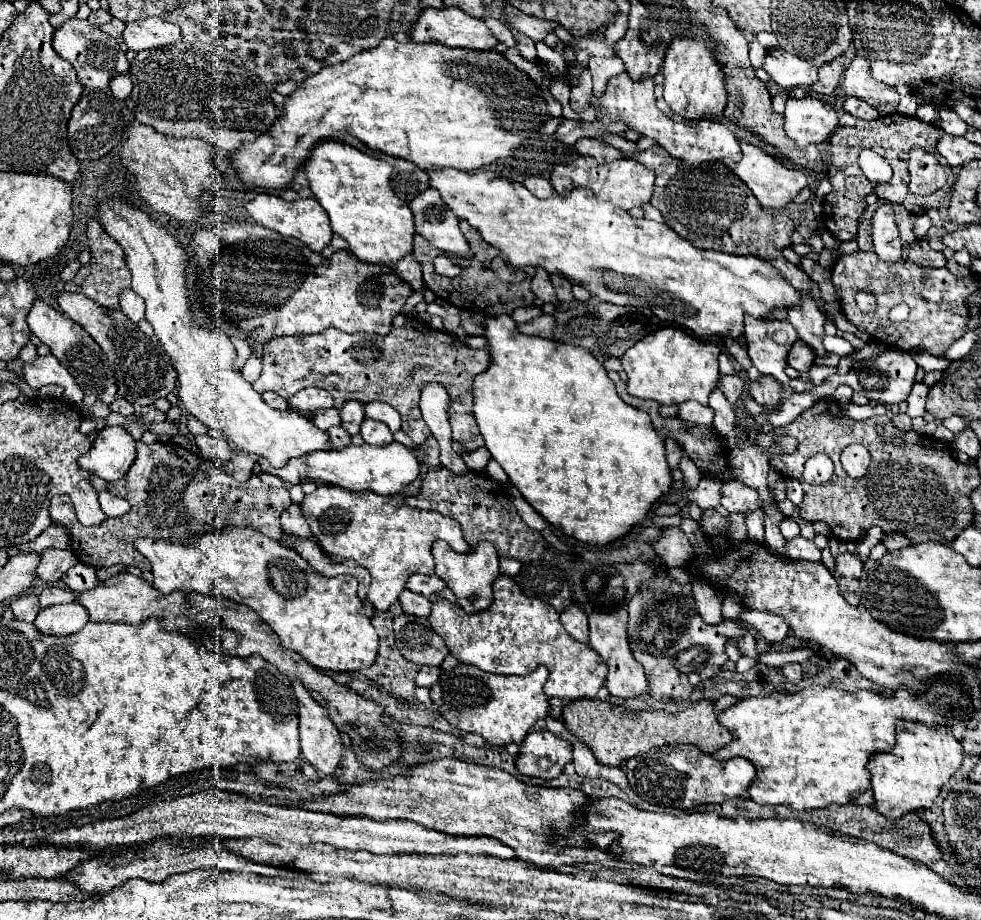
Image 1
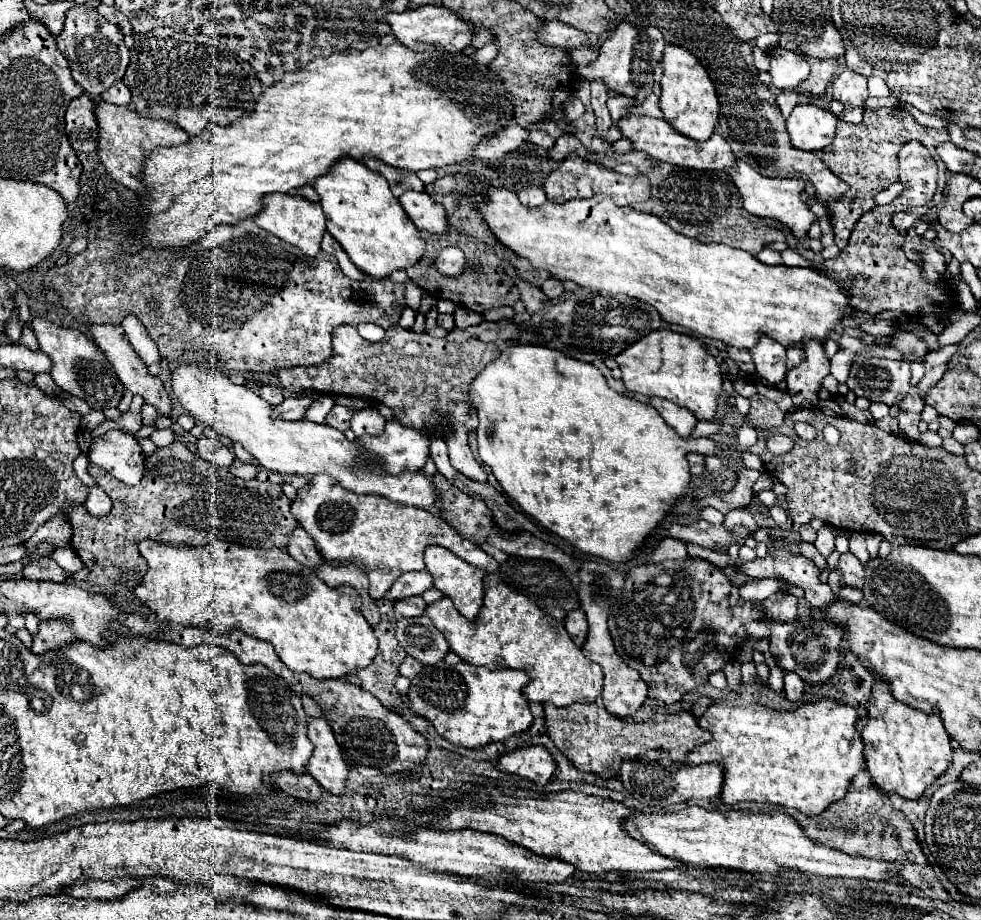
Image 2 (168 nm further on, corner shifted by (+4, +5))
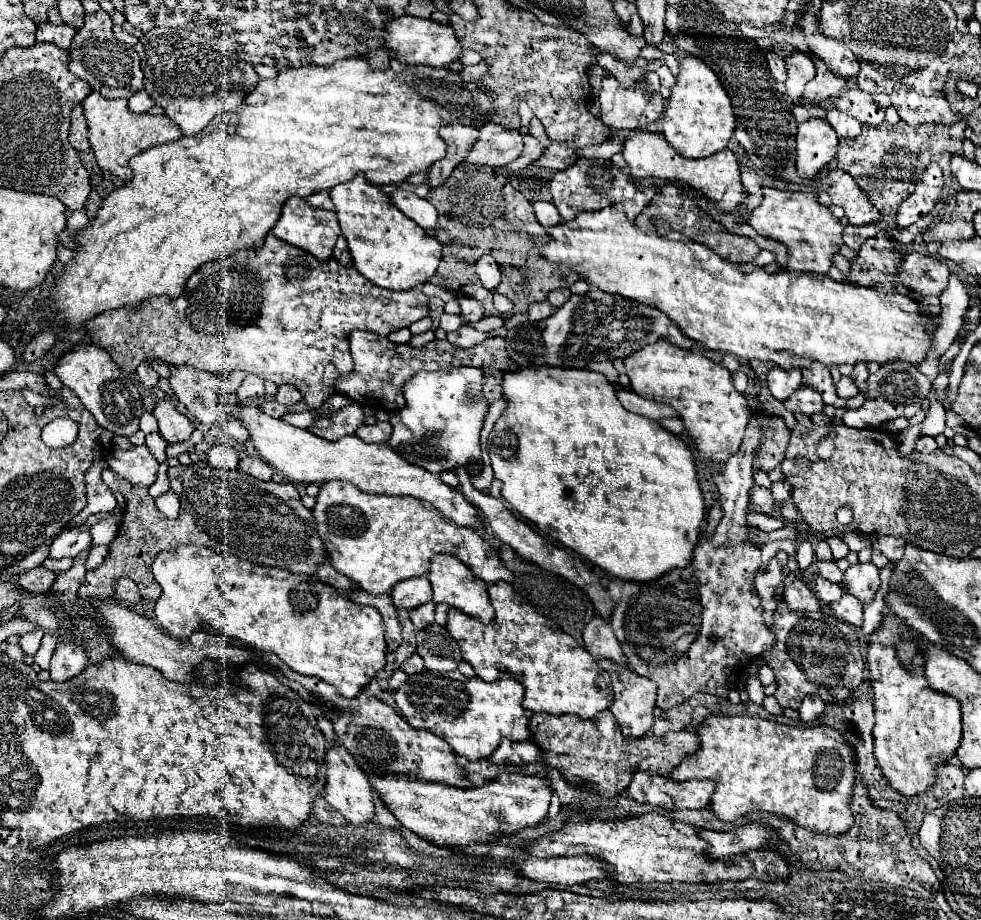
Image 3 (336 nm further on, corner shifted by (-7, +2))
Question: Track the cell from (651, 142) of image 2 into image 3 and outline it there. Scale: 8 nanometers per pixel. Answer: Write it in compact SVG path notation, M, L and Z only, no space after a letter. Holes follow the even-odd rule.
M632 130L628 140L624 142L622 156L628 162L632 178L636 178L636 180L658 178L658 180L668 180L668 182L684 182L684 184L692 186L694 190L702 192L706 200L714 202L718 206L716 208L718 212L726 212L726 214L736 212L736 208L744 202L744 188L740 182L740 164L738 164L738 158L734 156L734 152L728 148L722 152L716 152L714 156L708 156L708 158L682 160L676 154L676 150L672 150L672 146L668 146L668 142L664 142L662 134Z

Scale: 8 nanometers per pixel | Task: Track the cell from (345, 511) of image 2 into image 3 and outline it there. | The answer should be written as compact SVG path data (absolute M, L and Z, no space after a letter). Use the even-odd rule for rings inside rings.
M330 480L320 486L320 494L316 496L316 506L314 506L314 518L318 526L318 534L322 542L328 548L330 554L330 564L344 576L348 576L354 584L358 584L362 590L368 594L386 594L392 590L394 584L422 576L428 572L428 562L434 554L452 554L458 560L462 560L480 580L486 584L494 584L498 580L514 582L514 574L502 564L500 554L496 548L492 548L486 540L480 538L470 528L456 526L452 520L444 518L430 502L416 500L412 496L374 496L374 494L364 494L360 492L354 484L350 482L340 482L340 480Z

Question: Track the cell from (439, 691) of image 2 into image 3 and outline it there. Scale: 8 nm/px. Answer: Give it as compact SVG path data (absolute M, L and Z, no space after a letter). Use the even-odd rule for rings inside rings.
M458 670L452 672L428 672L408 676L406 684L394 692L394 702L404 720L420 730L426 728L444 738L456 754L468 760L482 760L496 750L500 738L512 742L530 740L528 716L520 706L522 688L512 676L502 674L496 682L484 682L480 678L466 678Z

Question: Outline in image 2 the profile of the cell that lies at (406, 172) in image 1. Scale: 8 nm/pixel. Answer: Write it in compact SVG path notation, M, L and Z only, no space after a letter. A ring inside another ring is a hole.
M375 159L375 163L369 163L369 169L375 169L379 171L391 185L391 193L395 197L403 195L407 189L415 189L415 191L421 191L425 187L425 183L417 177L417 173L413 171L407 171L407 169L397 169L397 167L391 167L379 159Z

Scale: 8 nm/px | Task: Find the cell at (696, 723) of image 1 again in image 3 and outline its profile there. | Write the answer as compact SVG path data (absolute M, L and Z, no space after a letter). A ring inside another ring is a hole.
M606 710L592 720L580 720L572 714L546 716L532 714L528 728L532 742L542 750L550 768L556 768L562 778L572 786L590 784L590 788L602 798L614 798L628 788L632 774L638 770L654 772L658 776L670 774L688 754L696 752L698 738L690 730L668 732L662 738L646 734L644 738L624 738L614 716Z

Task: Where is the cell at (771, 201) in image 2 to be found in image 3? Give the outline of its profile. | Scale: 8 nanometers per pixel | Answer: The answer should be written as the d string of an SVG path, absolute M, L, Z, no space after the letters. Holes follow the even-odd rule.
M764 188L764 200L762 204L752 210L748 224L766 238L772 238L776 242L782 242L788 246L788 266L784 266L782 270L788 272L808 272L808 274L828 274L830 266L832 266L832 258L834 254L840 252L842 242L842 224L840 220L836 220L830 210L822 204L816 202L816 194L810 192L782 192L782 190L772 190L772 188Z

